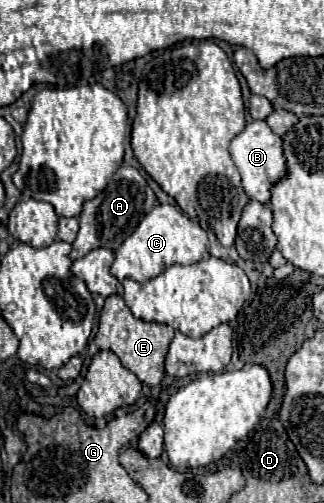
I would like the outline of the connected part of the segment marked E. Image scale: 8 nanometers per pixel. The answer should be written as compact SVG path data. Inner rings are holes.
M112 294L106 298L106 304L100 312L100 326L94 336L94 342L99 349L112 350L120 358L120 362L140 378L140 382L156 386L164 378L164 358L174 334L174 329L166 324L134 318L124 298L120 294Z

